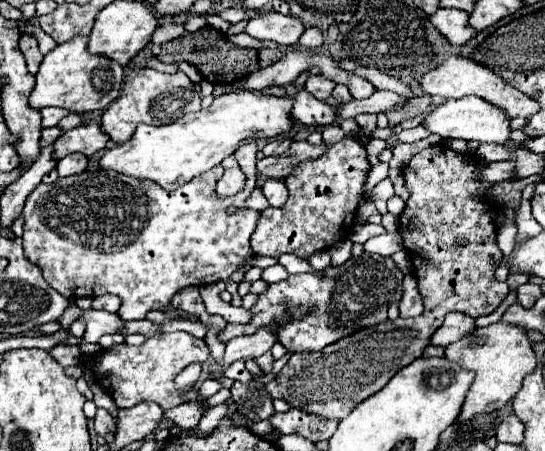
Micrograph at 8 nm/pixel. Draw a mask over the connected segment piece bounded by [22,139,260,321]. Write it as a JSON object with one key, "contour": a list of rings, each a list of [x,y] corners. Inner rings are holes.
{"contour":[[[254,139],[234,153],[248,183],[244,191],[226,199],[220,199],[214,193],[218,179],[224,175],[222,165],[194,177],[176,191],[166,191],[148,179],[136,179],[104,169],[86,169],[78,175],[58,179],[52,185],[40,183],[38,189],[28,195],[22,211],[24,253],[42,269],[46,281],[58,293],[64,293],[66,297],[98,297],[114,293],[122,299],[120,315],[124,321],[142,319],[148,311],[170,305],[174,293],[184,287],[200,287],[230,279],[244,257],[252,255],[250,235],[254,233],[260,213],[244,209],[244,201],[256,187],[256,151],[258,141]],[[228,207],[236,207],[240,213],[228,213]]]}

